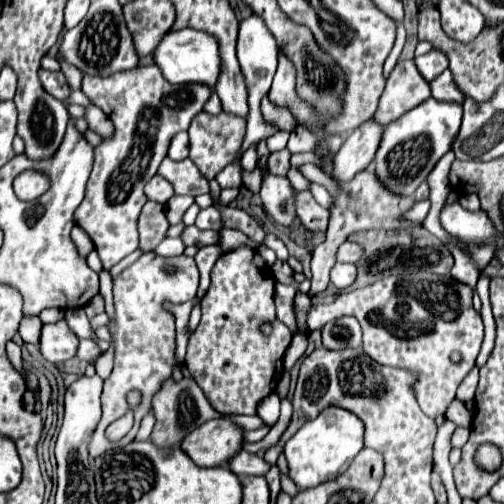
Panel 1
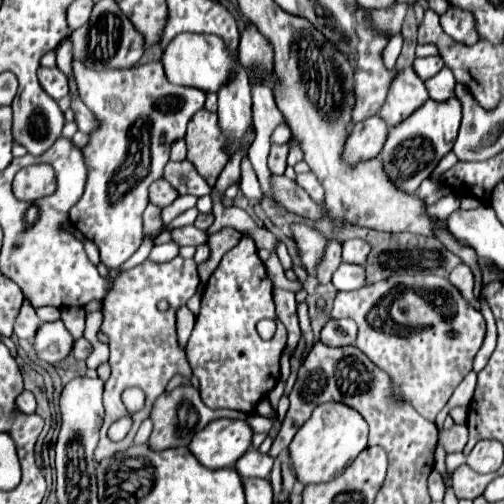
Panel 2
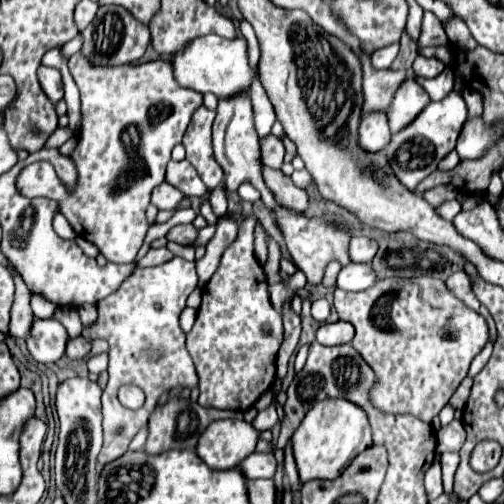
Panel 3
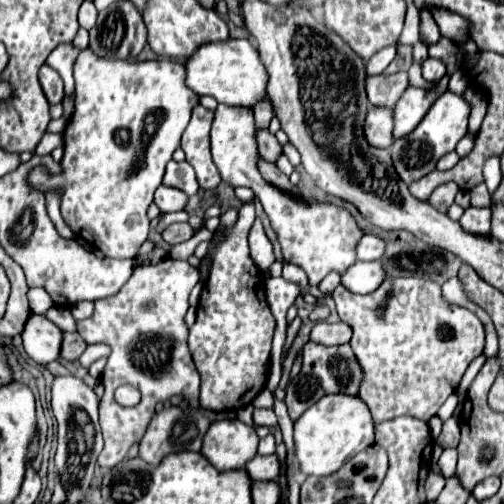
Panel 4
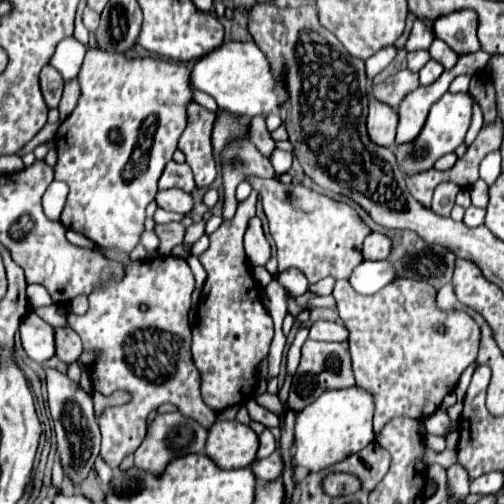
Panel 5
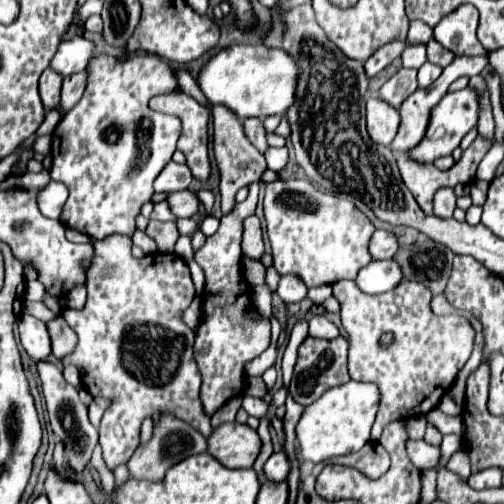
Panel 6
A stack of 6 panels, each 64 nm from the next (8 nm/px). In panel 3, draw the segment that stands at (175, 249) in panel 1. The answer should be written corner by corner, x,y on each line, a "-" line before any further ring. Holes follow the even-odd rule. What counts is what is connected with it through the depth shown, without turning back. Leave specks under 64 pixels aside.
150,248
148,254
138,262
138,266
156,266
162,262
168,262
174,254
168,248

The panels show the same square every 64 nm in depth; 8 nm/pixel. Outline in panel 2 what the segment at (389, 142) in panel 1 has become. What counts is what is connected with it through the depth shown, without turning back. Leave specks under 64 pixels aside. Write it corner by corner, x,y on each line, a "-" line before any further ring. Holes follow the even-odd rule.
452,96
444,102
428,100
408,120
400,122
396,128
390,128
388,140
382,148
382,160
388,176
392,176
392,182
398,188
404,188
404,192
414,194
422,180
426,180
436,170
438,162
452,150
456,132
460,128
460,120
462,102
456,96

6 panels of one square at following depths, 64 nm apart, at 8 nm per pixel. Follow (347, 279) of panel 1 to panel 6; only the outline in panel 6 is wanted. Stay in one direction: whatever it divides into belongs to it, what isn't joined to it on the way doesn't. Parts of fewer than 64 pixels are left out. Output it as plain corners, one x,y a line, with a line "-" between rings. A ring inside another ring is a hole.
374,260
364,270
358,272
356,284
362,292
384,294
396,288
404,280
404,274
396,260

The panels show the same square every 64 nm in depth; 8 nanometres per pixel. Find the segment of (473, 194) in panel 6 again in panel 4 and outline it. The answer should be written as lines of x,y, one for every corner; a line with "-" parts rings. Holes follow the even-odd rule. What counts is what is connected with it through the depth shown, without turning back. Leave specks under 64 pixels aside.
484,182
480,183
469,191
470,203
474,207
489,207
491,204
491,195

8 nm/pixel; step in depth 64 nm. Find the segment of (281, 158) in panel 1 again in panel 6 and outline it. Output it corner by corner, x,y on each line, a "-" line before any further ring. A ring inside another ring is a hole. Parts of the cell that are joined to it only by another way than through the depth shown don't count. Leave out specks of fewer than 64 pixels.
256,118
244,120
244,134
252,142
252,146
258,148
258,152
264,152
268,148
266,136
264,136
264,126
260,120
256,120

